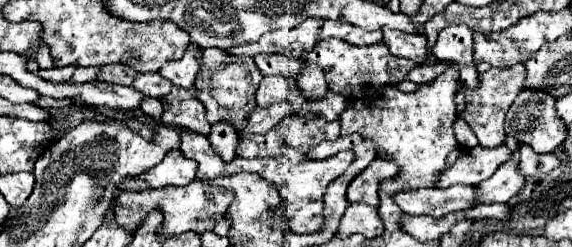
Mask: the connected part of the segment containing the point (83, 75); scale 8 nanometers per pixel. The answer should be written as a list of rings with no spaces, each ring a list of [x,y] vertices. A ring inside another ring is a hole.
[[[79,67],[79,69],[75,69],[69,83],[87,83],[87,81],[95,79],[97,73],[99,73],[99,67]]]

